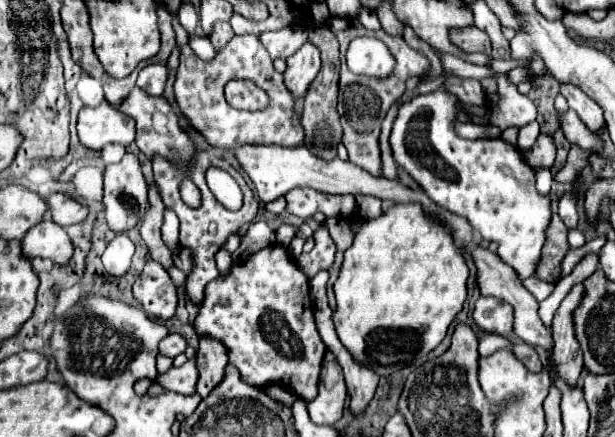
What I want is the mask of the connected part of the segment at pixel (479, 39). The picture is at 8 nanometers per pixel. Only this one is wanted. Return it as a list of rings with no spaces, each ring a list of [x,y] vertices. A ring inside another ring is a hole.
[[[472,28],[452,29],[450,30],[450,39],[456,46],[460,46],[464,52],[482,52],[488,56],[488,64],[492,62],[492,52],[490,52],[490,44],[488,44],[488,36],[484,36],[482,30]]]

